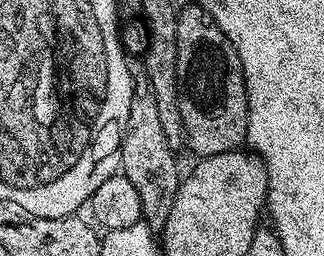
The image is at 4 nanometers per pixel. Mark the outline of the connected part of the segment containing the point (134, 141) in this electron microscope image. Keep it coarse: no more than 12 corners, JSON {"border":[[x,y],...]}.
{"border":[[133,94],[119,170],[163,228],[178,186],[176,155],[154,96]]}

